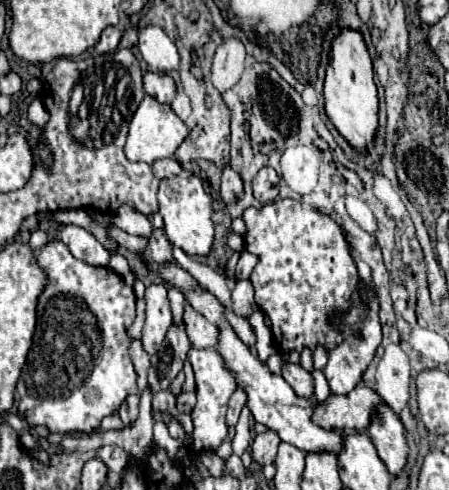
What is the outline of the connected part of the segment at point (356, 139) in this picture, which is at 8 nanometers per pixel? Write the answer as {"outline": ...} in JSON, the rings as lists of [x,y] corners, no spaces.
{"outline":[[[344,28],[332,38],[332,48],[328,54],[326,80],[324,80],[324,102],[326,114],[338,132],[352,146],[368,146],[374,140],[378,128],[378,96],[372,78],[372,60],[368,46],[358,30]]]}

